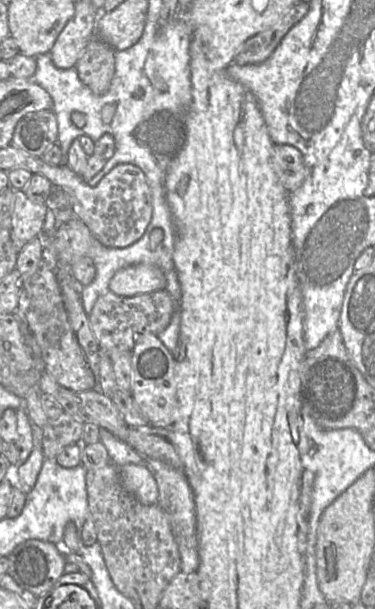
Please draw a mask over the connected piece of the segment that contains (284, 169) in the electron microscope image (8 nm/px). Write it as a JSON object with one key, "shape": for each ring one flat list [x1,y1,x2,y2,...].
{"shape":[[275,145,271,165,280,183,288,192,298,189,306,178,303,155,292,145]]}

